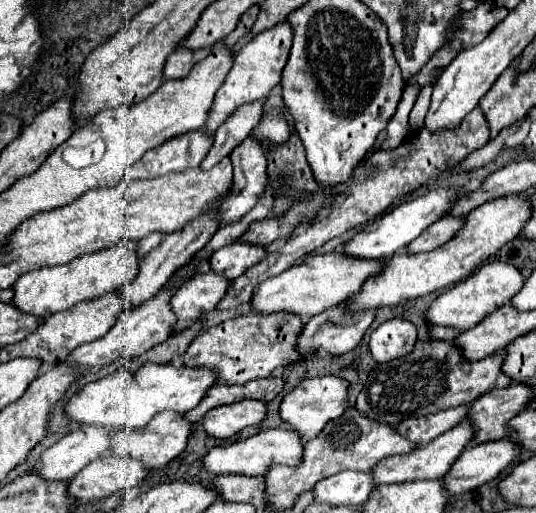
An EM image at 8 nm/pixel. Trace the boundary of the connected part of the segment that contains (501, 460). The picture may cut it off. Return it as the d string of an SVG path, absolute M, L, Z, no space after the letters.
M510 437L492 443L470 445L460 453L440 481L450 495L460 495L496 479L518 455L520 449Z

